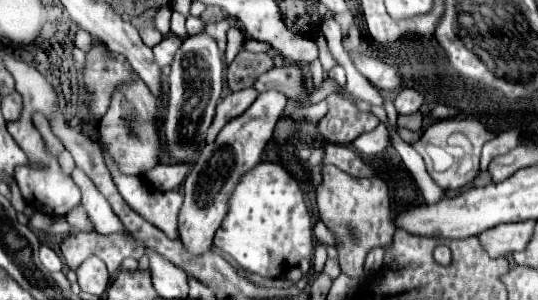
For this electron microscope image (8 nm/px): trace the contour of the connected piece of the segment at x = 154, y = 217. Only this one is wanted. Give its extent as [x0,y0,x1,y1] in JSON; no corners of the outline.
[103,148,183,238]

